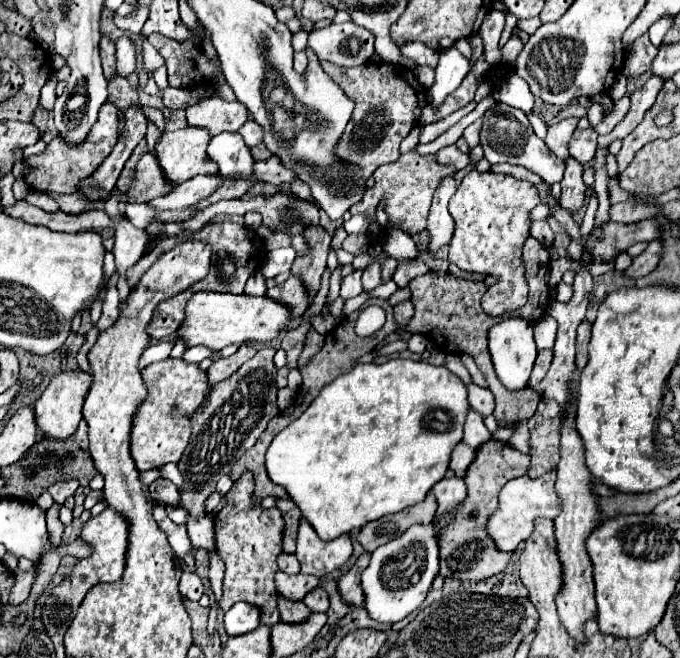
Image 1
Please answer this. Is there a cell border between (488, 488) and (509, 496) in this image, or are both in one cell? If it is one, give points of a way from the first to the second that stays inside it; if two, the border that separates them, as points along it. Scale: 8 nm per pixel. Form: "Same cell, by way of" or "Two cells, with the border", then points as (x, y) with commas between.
Two cells, with the border (503, 551), (497, 548), (492, 535), (488, 533), (488, 523), (490, 517), (499, 507), (498, 497), (503, 486), (513, 478), (528, 475)

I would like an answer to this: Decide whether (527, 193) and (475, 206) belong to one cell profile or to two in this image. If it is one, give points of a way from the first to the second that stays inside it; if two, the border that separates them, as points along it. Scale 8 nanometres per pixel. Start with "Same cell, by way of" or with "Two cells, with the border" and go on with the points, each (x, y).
Same cell, by way of (490, 199)

